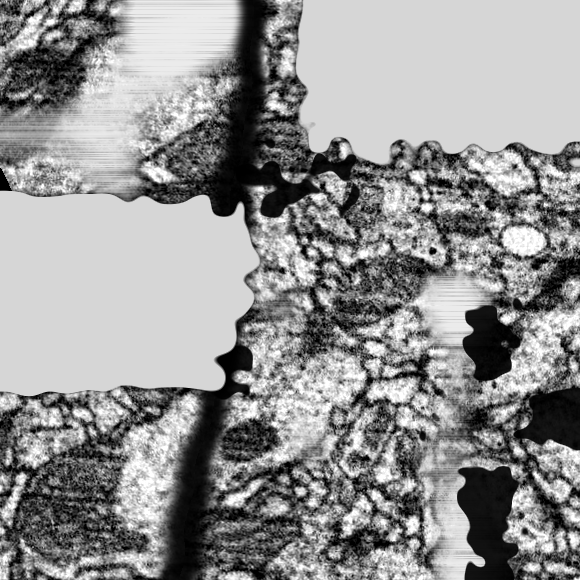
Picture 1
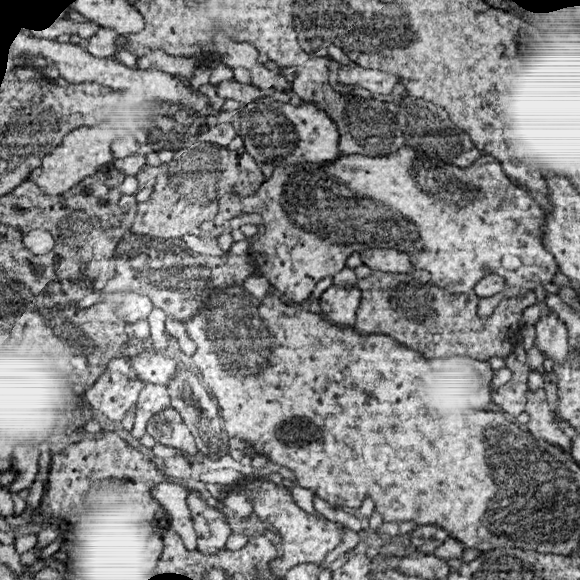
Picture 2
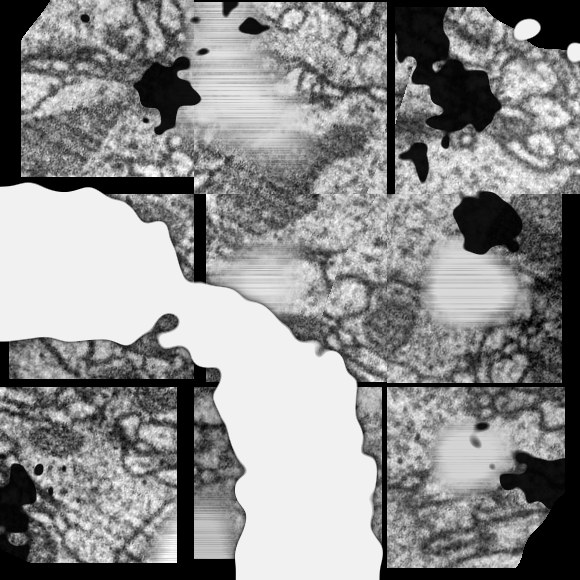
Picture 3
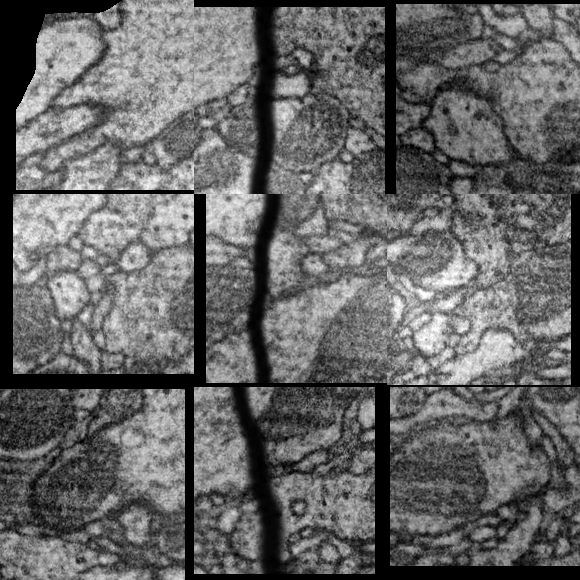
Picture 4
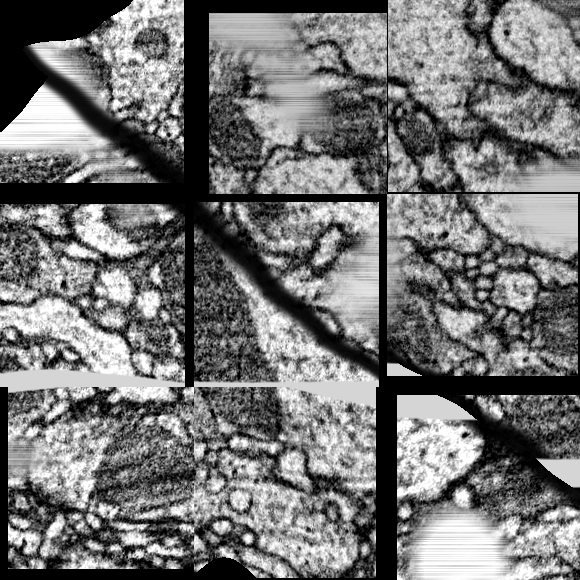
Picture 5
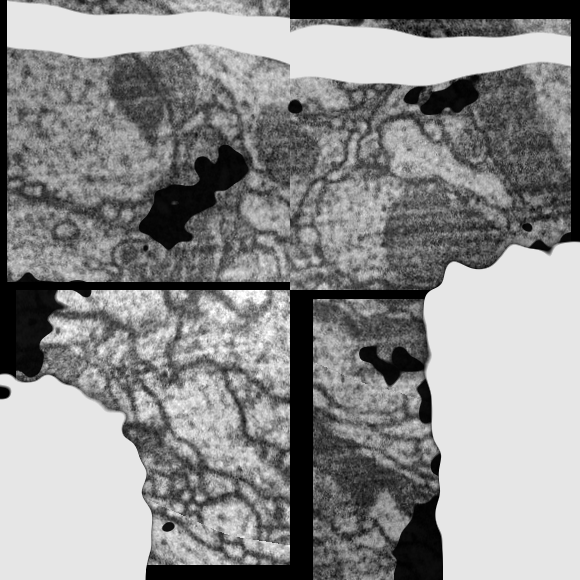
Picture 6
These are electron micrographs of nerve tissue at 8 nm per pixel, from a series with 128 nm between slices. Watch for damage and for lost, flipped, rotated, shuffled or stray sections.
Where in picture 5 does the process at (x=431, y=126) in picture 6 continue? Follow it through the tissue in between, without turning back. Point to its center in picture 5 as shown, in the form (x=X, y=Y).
(x=144, y=362)

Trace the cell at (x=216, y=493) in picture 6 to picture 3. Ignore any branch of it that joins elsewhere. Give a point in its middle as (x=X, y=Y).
(x=512, y=399)

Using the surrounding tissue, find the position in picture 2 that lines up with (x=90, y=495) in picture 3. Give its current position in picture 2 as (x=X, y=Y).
(x=216, y=7)

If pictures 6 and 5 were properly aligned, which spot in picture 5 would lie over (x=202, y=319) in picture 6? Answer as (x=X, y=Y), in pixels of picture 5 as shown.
(x=491, y=72)

